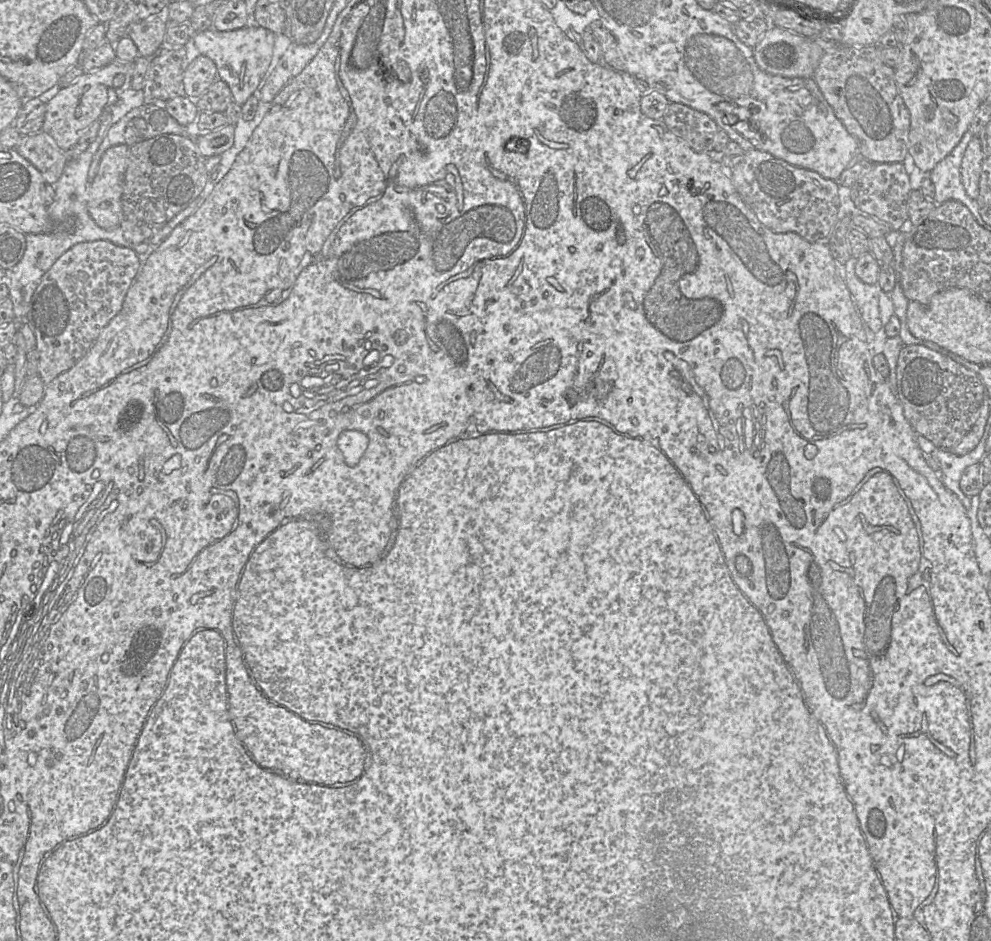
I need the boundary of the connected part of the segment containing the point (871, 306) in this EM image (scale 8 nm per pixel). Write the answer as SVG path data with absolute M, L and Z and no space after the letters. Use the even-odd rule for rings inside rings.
M851 257L845 264L845 283L863 322L874 332L883 328L879 312L880 287L877 284L866 284L855 274L858 258Z

